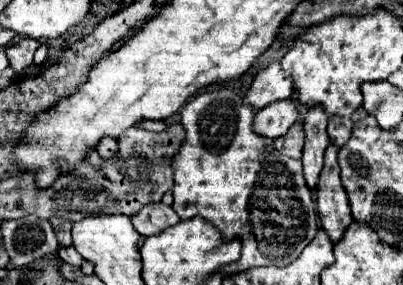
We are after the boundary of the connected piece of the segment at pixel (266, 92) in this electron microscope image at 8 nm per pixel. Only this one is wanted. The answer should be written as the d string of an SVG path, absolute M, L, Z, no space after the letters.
M273 62L255 74L243 102L253 106L255 110L261 110L275 100L291 98L291 88L293 88L291 70L281 68L281 62Z

